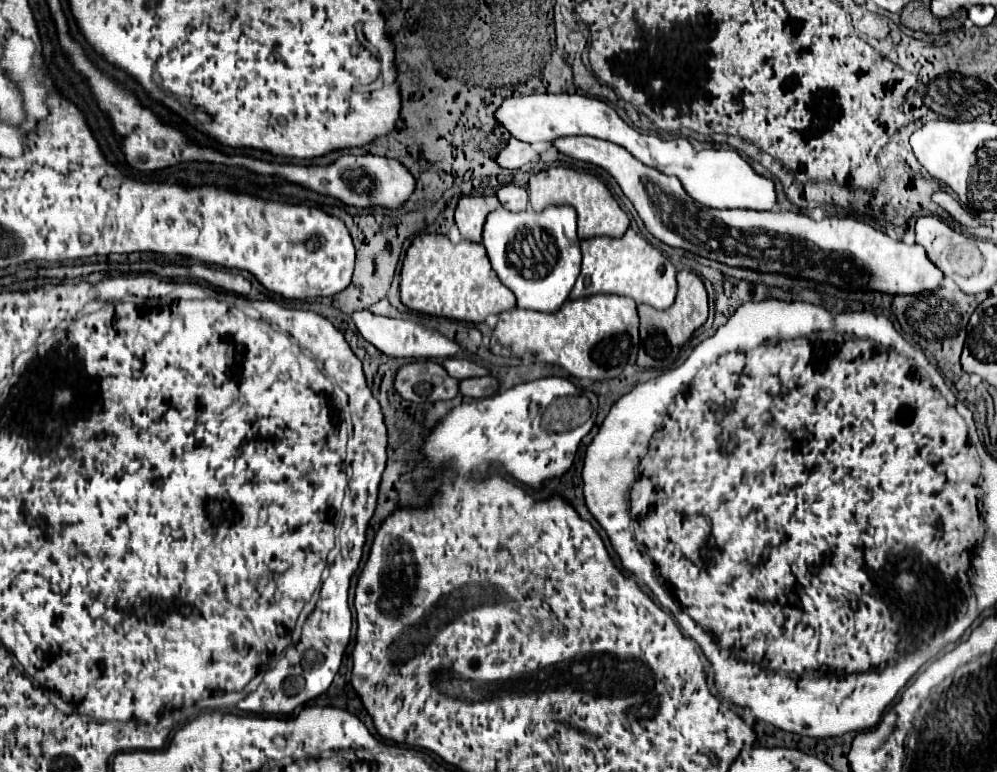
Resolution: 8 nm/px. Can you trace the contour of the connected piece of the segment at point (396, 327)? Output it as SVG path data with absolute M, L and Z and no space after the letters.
M355 311L353 321L359 329L359 333L365 337L365 341L369 341L371 345L375 345L381 353L391 355L391 357L405 357L405 359L451 359L457 355L459 345L455 341L449 341L447 337L443 337L441 333L427 329L419 323L413 321L403 321L403 319L389 319L389 317L381 317L381 315L373 315L371 311Z

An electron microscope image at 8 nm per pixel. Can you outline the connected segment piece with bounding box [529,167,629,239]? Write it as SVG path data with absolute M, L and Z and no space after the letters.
M549 167L547 171L539 171L529 179L529 203L535 211L543 211L549 205L571 205L577 211L577 231L579 239L607 235L621 237L629 227L629 217L617 205L609 189L589 173L579 173L569 167Z

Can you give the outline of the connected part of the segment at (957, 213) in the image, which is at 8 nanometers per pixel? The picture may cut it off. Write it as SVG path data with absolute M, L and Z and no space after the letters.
M937 191L937 193L933 193L931 195L931 199L937 203L937 205L941 205L957 223L961 223L961 225L967 225L967 227L979 227L979 223L977 223L977 219L973 219L949 193L945 193L945 191Z

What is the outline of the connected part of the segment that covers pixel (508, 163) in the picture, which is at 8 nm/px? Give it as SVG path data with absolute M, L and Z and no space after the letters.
M511 139L509 145L499 153L497 163L505 169L521 169L523 165L535 161L539 155L533 151L529 143L523 143L519 139Z

